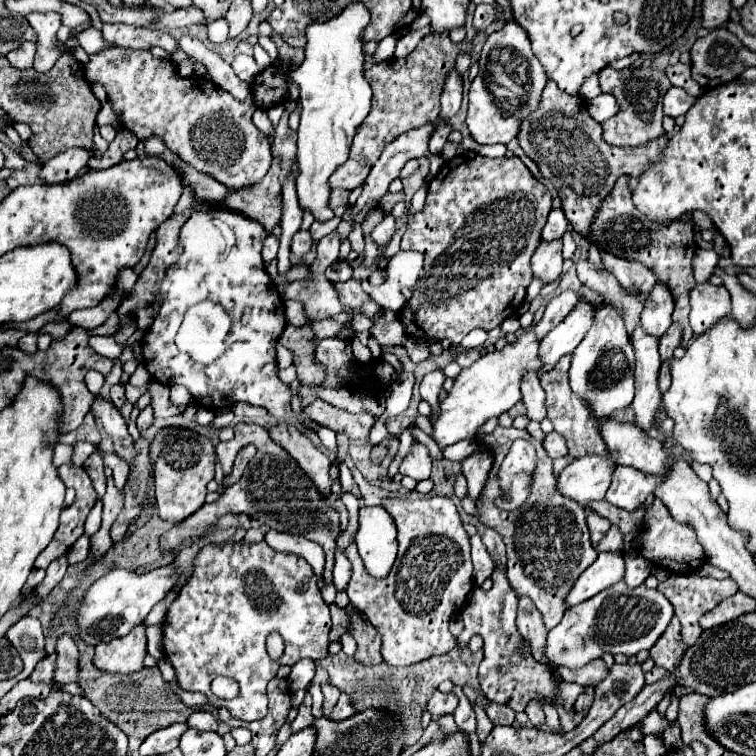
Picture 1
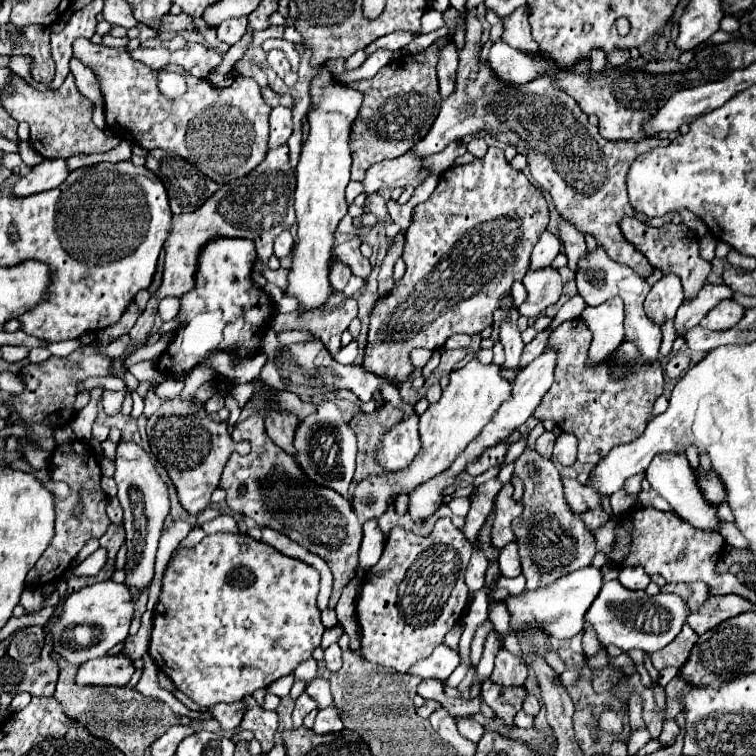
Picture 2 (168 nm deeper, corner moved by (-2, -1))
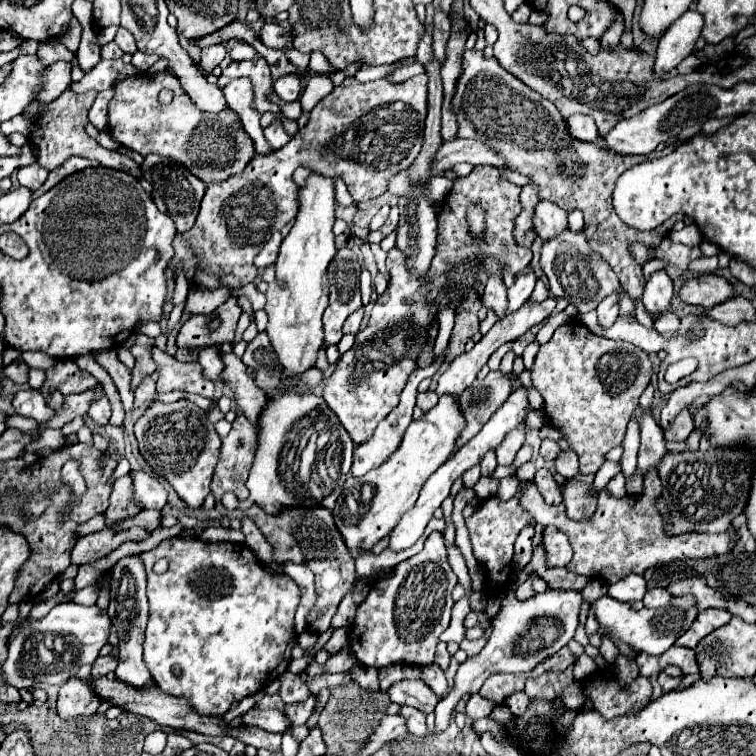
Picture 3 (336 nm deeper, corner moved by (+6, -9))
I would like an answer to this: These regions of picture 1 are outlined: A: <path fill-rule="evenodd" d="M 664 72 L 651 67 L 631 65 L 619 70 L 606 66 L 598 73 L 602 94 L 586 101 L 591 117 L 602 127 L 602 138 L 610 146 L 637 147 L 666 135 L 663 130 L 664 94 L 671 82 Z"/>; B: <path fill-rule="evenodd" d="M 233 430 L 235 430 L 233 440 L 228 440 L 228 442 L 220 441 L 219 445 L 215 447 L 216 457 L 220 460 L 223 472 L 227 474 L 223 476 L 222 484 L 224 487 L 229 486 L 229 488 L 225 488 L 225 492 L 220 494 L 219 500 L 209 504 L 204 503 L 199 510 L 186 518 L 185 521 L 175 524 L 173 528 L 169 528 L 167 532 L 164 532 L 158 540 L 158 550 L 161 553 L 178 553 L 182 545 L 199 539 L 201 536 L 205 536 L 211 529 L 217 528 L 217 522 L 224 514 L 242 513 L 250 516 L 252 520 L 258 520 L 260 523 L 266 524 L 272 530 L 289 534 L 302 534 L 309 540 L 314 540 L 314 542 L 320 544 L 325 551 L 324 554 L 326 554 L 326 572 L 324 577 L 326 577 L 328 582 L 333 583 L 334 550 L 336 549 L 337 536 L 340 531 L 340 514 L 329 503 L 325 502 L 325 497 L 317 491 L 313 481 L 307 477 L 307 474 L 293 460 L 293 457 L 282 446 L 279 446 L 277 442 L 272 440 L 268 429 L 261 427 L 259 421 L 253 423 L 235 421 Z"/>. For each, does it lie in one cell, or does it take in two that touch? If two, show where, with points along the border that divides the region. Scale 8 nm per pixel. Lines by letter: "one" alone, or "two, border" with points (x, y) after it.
A: two, border (602, 93), (609, 92), (619, 105), (619, 110), (600, 124)
B: two, border (227, 474), (235, 455), (248, 443), (255, 446), (254, 455), (240, 477), (229, 486)

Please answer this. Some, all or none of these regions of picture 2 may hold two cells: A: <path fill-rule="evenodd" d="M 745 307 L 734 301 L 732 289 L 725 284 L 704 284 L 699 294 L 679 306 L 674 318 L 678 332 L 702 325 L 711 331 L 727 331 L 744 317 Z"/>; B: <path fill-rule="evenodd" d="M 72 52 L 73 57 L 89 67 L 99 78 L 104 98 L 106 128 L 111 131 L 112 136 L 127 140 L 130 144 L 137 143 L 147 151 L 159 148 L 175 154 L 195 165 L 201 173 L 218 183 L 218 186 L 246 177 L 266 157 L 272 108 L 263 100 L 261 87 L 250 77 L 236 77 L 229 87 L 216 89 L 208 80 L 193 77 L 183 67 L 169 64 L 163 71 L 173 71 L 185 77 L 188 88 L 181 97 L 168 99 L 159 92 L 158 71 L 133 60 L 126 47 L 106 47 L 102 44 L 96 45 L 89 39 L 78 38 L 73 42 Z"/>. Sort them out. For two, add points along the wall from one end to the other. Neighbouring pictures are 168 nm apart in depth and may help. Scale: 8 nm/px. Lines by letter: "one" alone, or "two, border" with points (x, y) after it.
A: two, border (733, 300), (730, 298), (723, 299), (699, 324)
B: one

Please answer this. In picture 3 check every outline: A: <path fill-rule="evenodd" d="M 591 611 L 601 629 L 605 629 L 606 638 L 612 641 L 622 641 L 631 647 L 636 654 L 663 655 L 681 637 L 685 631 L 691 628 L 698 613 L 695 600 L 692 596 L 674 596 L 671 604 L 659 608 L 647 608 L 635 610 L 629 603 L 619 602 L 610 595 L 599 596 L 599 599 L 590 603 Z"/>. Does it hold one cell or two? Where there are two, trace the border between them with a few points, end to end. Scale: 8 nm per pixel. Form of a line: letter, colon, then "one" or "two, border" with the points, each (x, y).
A: one

